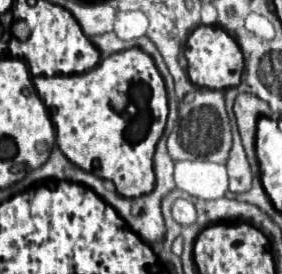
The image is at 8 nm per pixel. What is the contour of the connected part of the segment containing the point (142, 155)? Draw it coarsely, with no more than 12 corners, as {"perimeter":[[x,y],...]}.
{"perimeter":[[129,48],[35,76],[55,142],[117,194],[153,190],[165,82]]}

